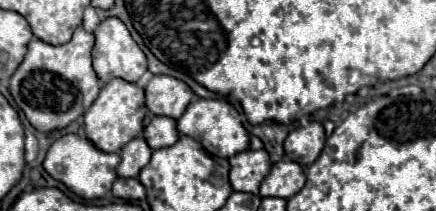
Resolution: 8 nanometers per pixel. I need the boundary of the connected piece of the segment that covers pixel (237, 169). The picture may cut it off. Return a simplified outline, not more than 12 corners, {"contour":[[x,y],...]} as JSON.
{"contour":[[264,149],[230,157],[234,191],[258,193],[272,163]]}

